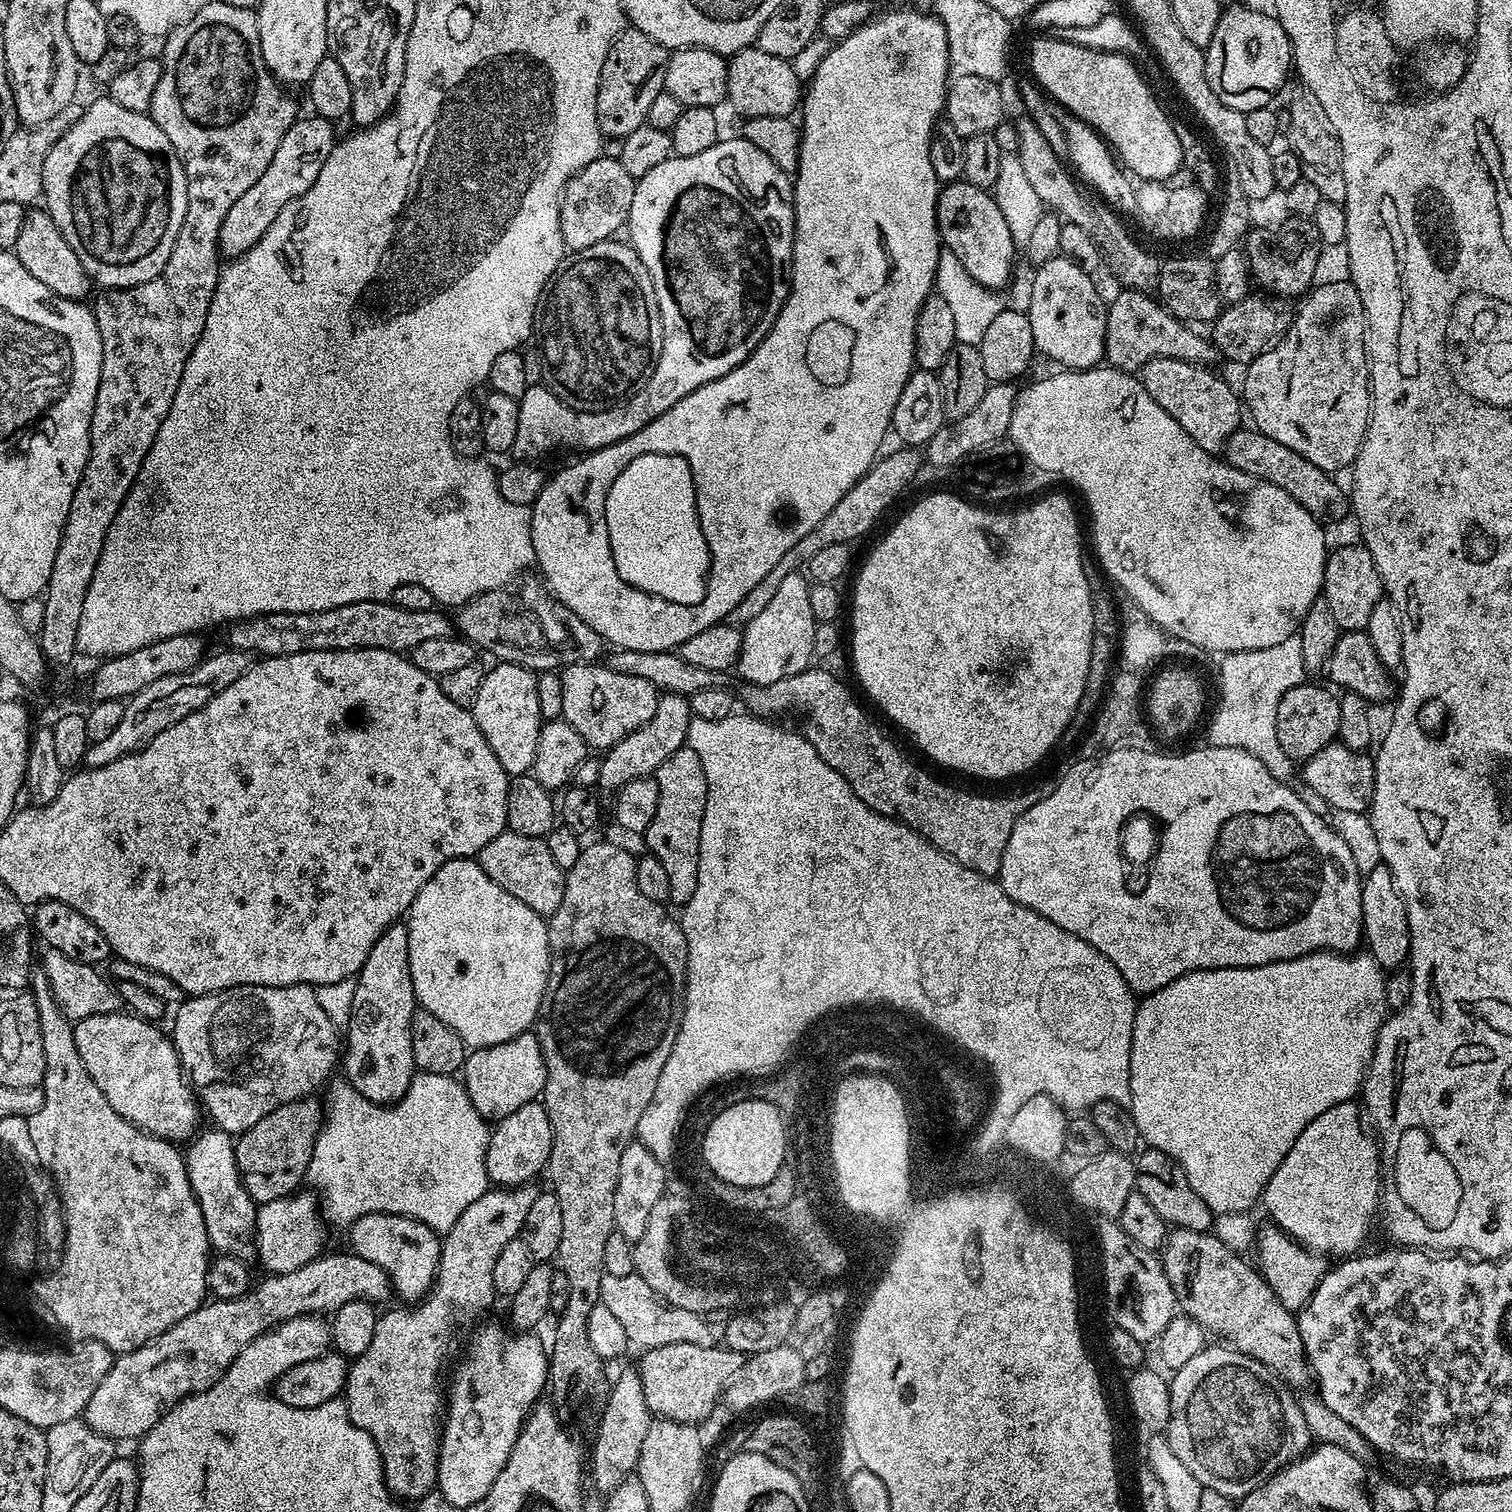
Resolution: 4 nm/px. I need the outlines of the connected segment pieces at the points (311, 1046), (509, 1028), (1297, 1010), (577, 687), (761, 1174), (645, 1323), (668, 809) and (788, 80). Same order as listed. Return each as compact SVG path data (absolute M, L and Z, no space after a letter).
M239 984L236 988L207 992L205 996L192 996L185 999L188 1001L177 1010L170 1039L180 1055L180 1067L184 1069L193 1089L208 1088L204 1100L202 1096L202 1108L216 1119L215 1127L219 1131L241 1134L276 1107L311 1097L315 1093L312 1091L333 1075L332 1067L335 1064L337 1067L342 1040L336 1037L338 1028L319 1005L316 991L311 984Z
M461 858L448 860L434 875L425 882L422 890L416 895L416 901L406 913L408 930L408 965L412 975L412 988L416 991L419 1007L423 1011L434 1014L434 1018L442 1018L446 1026L450 1026L464 1039L469 1049L489 1048L495 1044L505 1044L515 1036L522 1035L535 1025L546 1000L546 989L550 984L550 949L548 946L548 924L545 917L540 916L530 906L518 902L514 894L510 894L482 870L475 859Z
M1367 951L1355 954L1338 952L1311 952L1297 960L1279 960L1257 968L1203 968L1187 972L1174 982L1162 986L1137 1003L1132 1045L1130 1046L1130 1070L1128 1078L1128 1100L1132 1104L1131 1123L1144 1135L1145 1145L1165 1152L1186 1174L1186 1182L1194 1186L1194 1194L1210 1206L1216 1216L1235 1212L1247 1213L1248 1208L1257 1207L1264 1195L1264 1188L1270 1182L1274 1170L1282 1166L1282 1158L1290 1154L1290 1146L1298 1142L1298 1134L1318 1118L1339 1104L1349 1103L1352 1095L1361 1091L1366 1069L1370 1063L1376 1033L1386 1016L1385 973L1378 967L1376 959Z
M600 662L569 664L559 675L563 719L574 726L574 730L578 730L589 749L613 748L654 718L658 690L650 682L646 682L646 678L618 674Z
M737 1099L718 1114L718 1118L702 1132L702 1138L703 1163L718 1179L734 1187L762 1186L778 1174L776 1164L780 1164L780 1156L784 1152L784 1127L768 1101Z
M635 1272L622 1278L605 1273L599 1283L599 1292L601 1303L622 1323L629 1343L635 1347L642 1346L646 1350L676 1344L715 1347L714 1334L703 1315L667 1304Z
M690 747L679 748L662 762L662 766L654 773L654 779L660 787L660 801L658 810L654 812L654 818L648 829L642 833L642 840L648 843L647 851L662 862L666 869L666 878L670 878L670 894L668 900L683 906L690 902L694 894L694 886L698 886L698 862L700 861L700 839L702 838L702 818L706 810L706 798L708 797L708 783L706 782L706 770L702 770L702 758Z
M758 46L741 48L728 60L727 99L741 112L741 117L787 116L797 111L802 100L802 84L796 77L793 65L774 54L766 54Z

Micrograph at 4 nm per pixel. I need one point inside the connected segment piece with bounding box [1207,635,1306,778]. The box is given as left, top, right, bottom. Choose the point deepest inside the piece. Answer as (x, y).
(1252, 682)

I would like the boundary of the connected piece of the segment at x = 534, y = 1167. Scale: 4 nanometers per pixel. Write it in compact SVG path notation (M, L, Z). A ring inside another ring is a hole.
M533 1102L526 1106L518 1106L514 1114L502 1118L491 1129L488 1137L488 1149L486 1150L486 1174L489 1181L496 1186L519 1186L531 1181L538 1172L544 1172L548 1163L548 1155L552 1149L552 1127L548 1111L543 1103Z

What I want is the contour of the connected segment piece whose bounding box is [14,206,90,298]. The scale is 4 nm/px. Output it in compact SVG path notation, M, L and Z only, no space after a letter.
M40 206L33 207L33 212L32 209L25 211L22 230L18 230L14 255L18 262L22 262L22 266L26 266L29 274L38 278L38 282L42 282L42 286L50 291L69 298L84 298L88 292L88 284L90 285L87 270L82 262L78 262L78 254L70 250L70 242L66 242L62 230L58 230L52 215L43 207L38 207Z

